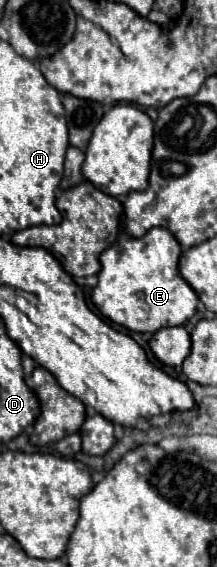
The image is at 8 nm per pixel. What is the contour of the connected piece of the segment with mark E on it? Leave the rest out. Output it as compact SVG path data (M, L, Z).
M152 228L142 238L112 244L102 252L98 284L92 302L114 324L134 332L158 332L166 326L182 326L196 314L198 296L178 272L180 242L166 228Z

